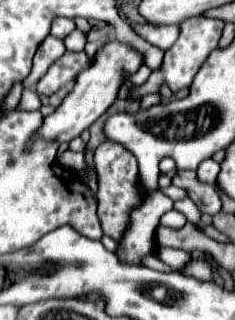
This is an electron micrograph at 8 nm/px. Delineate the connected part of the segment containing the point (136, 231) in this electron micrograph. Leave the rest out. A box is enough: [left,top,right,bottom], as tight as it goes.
[118,192,172,264]

